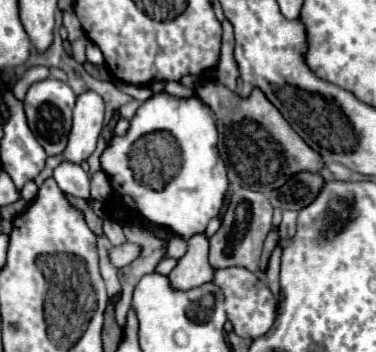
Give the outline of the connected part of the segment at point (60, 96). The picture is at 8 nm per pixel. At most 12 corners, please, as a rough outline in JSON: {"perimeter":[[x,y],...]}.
{"perimeter":[[31,84],[23,108],[47,156],[63,154],[75,92]]}

